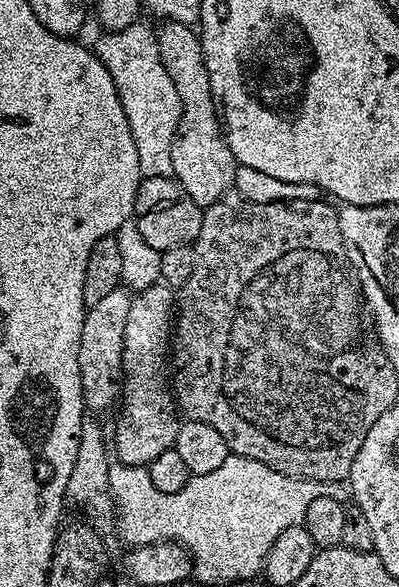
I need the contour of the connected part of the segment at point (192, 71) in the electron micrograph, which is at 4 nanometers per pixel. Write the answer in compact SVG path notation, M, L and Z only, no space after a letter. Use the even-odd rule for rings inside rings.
M163 20L159 25L162 26L157 26L156 32L160 59L182 104L176 139L172 139L172 176L182 184L184 191L188 191L188 195L192 195L197 205L205 207L231 192L236 162L226 142L224 126L216 108L208 67L204 63L201 36L191 26L179 21Z

